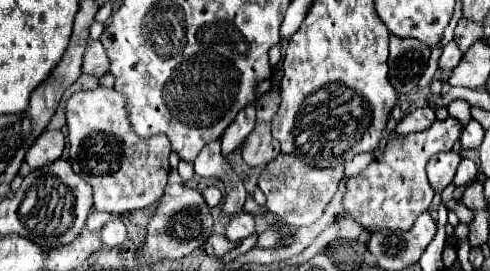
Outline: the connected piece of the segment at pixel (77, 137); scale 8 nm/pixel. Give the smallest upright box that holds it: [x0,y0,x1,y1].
[67,87,171,215]

